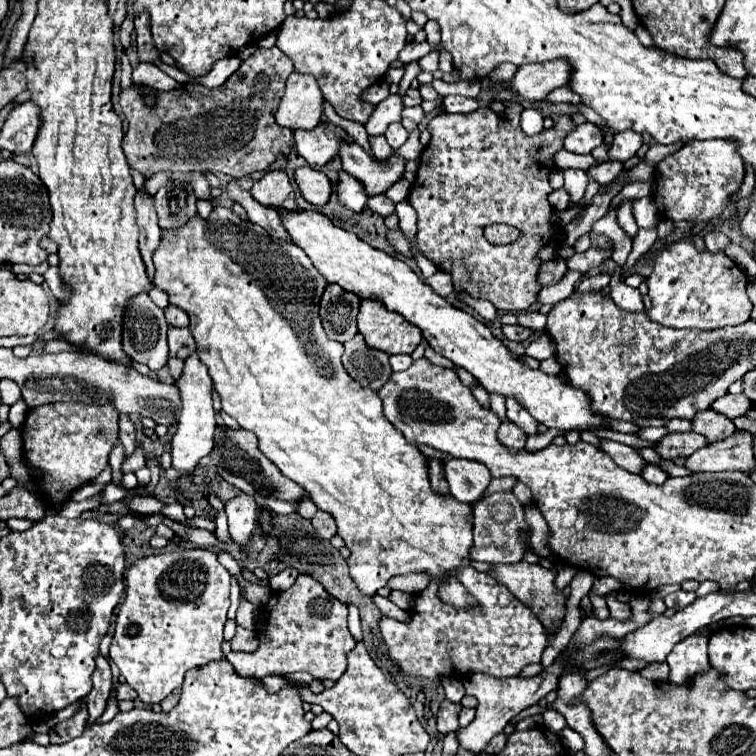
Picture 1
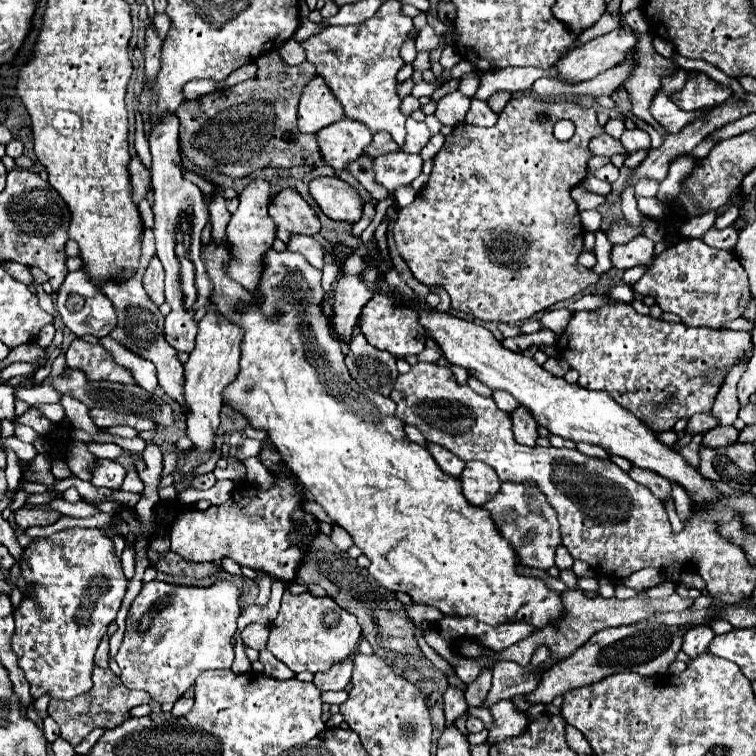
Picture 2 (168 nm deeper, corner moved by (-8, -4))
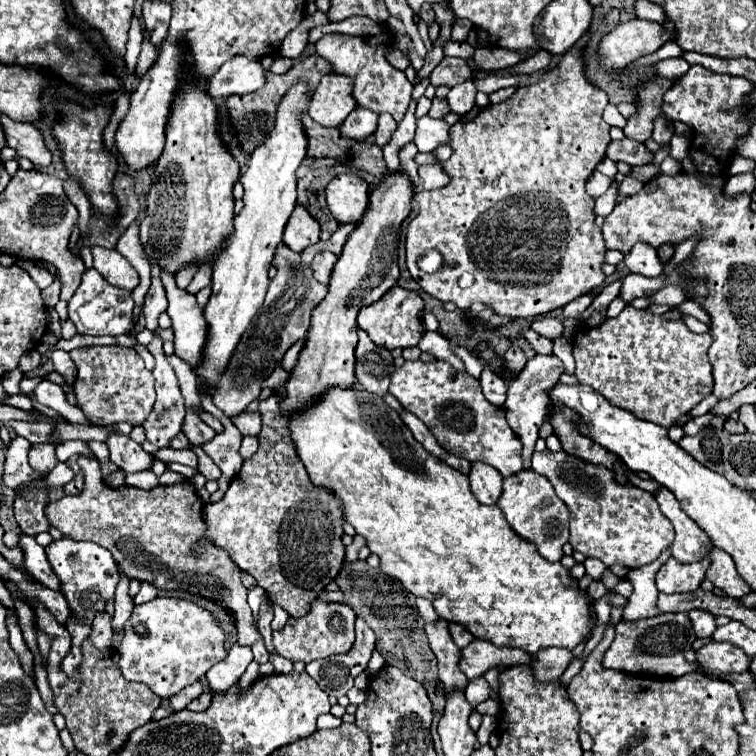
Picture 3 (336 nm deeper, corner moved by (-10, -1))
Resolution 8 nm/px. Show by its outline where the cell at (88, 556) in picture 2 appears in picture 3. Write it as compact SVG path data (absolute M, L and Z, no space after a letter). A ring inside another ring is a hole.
M63 537L59 541L53 541L49 547L45 547L45 551L47 551L47 559L49 559L53 571L61 579L63 595L67 597L67 603L73 611L71 623L67 623L67 631L73 637L73 647L61 663L63 671L73 679L77 675L77 667L81 663L81 643L91 633L91 625L83 625L83 619L87 619L85 623L91 623L91 619L95 619L95 613L105 609L105 599L115 595L115 587L119 583L119 571L117 571L117 563L111 557L111 553L97 543L73 541L69 537Z

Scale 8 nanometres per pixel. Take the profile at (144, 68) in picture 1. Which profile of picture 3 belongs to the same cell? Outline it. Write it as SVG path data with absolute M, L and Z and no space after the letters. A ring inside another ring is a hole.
M235 55L227 61L209 81L209 95L213 99L229 95L245 95L265 85L265 69L259 61L251 61L243 55Z

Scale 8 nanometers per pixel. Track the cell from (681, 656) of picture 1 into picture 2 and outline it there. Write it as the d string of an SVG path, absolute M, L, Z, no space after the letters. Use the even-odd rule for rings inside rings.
M693 626L693 630L689 630L689 634L683 636L681 650L689 658L697 658L699 654L705 654L709 650L709 644L713 638L715 638L715 634L709 626Z

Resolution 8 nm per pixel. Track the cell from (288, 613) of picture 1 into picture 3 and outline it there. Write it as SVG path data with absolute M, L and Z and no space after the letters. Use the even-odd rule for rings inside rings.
M317 599L305 617L289 619L281 631L273 633L273 645L281 657L291 661L309 663L313 659L341 655L341 653L347 653L355 643L353 623L355 623L355 611L351 607L343 603L323 603Z

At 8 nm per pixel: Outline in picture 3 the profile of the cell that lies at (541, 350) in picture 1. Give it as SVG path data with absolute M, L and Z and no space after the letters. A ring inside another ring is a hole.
M535 355L531 361L527 361L525 369L513 379L509 381L509 391L507 391L507 401L503 405L507 421L511 425L511 429L517 433L517 437L523 441L523 461L525 467L531 467L531 455L535 449L535 441L537 441L537 431L543 425L543 421L547 419L547 403L549 403L549 391L559 383L561 373L565 373L565 367L561 363L561 359L557 359L555 355Z

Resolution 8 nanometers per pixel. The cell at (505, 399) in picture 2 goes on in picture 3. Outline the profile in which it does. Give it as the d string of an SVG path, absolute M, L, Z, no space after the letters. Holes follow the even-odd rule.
M485 367L483 373L481 373L481 389L483 389L483 395L489 399L489 403L501 407L503 405L503 399L507 395L507 383L503 377L499 377L493 369Z

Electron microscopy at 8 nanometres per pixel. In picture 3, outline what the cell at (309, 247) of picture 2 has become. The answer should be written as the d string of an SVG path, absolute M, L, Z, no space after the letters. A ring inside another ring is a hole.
M329 251L315 255L315 259L311 261L311 267L313 267L313 275L319 283L323 283L323 285L329 283L329 275L331 275L331 267L335 265L335 259L337 259L337 255L333 255Z

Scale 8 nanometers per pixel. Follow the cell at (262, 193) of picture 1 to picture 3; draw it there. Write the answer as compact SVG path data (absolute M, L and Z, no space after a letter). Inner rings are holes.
M301 205L295 207L295 211L285 227L283 241L295 253L303 253L305 247L319 241L319 223L309 215L309 211L305 207L301 207Z

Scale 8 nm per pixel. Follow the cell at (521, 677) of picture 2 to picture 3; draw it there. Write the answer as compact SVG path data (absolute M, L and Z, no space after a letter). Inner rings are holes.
M549 649L549 651L539 651L535 655L535 663L531 663L533 673L543 679L551 681L555 677L561 677L567 665L573 661L573 653L565 649Z

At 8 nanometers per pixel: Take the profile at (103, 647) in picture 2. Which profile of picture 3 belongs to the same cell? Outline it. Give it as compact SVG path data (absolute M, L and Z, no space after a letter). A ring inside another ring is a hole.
M99 611L93 619L93 629L91 629L91 635L89 639L95 643L95 647L101 647L101 649L107 649L111 645L111 635L113 635L113 629L111 629L111 615L105 613L105 611Z

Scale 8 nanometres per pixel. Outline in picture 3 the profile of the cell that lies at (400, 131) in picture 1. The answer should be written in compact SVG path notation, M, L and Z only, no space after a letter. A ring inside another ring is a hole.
M429 115L417 119L417 133L415 133L415 145L419 151L429 153L435 151L441 145L447 145L451 141L449 137L449 125L445 119L431 119Z

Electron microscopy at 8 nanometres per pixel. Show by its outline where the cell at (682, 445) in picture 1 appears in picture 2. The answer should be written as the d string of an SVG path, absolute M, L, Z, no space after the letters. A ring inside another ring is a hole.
M717 426L717 428L703 434L701 446L707 446L707 448L731 446L731 444L737 442L737 434L739 434L739 430L733 428L733 426Z

